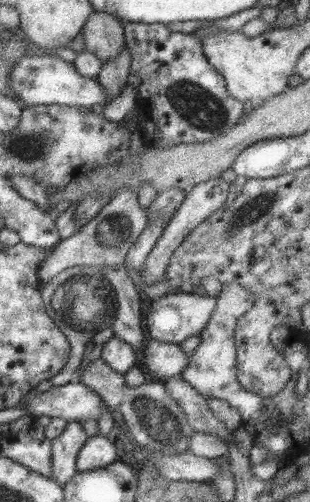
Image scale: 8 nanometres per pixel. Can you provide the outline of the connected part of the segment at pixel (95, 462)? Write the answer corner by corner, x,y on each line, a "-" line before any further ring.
89,436
79,448
75,467
79,471
99,469
115,462
115,446
105,436

